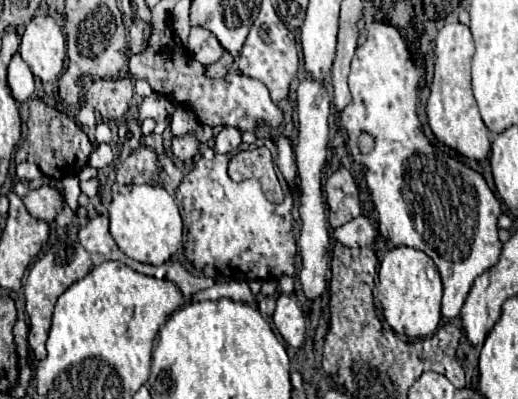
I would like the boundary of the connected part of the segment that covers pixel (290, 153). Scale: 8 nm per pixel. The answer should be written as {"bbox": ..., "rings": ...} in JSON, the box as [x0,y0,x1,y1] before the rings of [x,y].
{"bbox":[282,134,298,190],"rings":[[[282,134],[282,176],[286,178],[286,182],[292,190],[298,190],[298,184],[296,184],[298,168],[296,168],[296,160],[294,160],[294,148],[290,144],[290,138],[284,134]]]}

